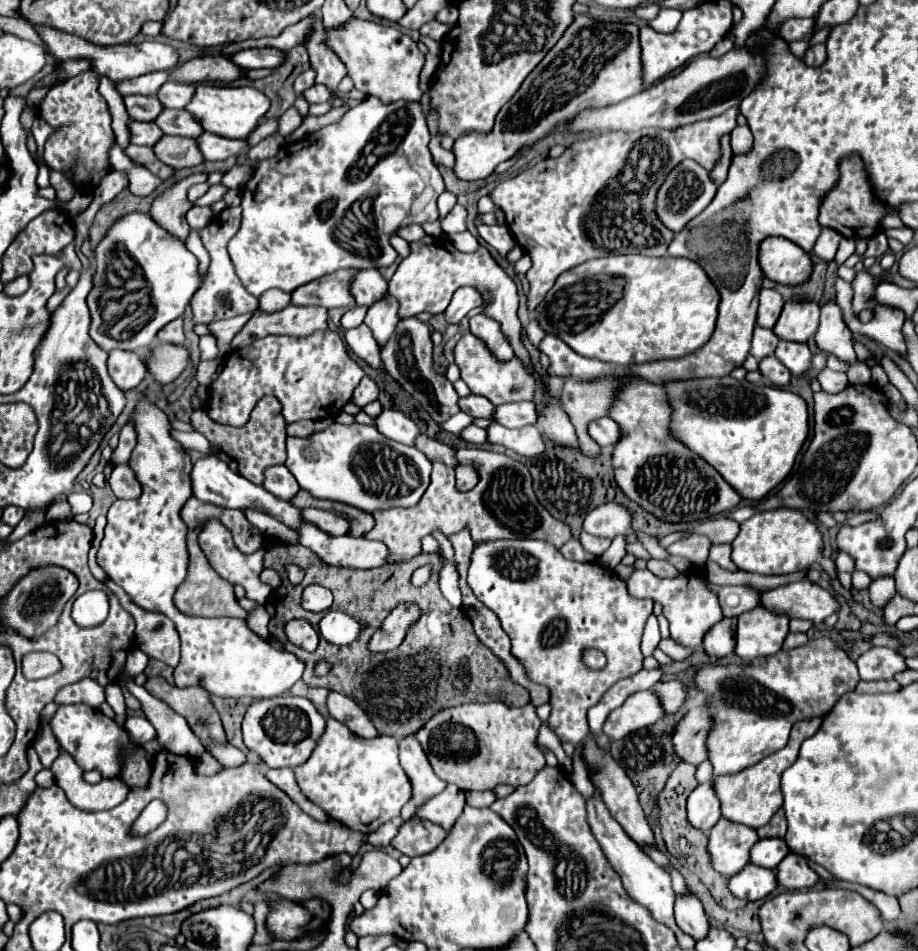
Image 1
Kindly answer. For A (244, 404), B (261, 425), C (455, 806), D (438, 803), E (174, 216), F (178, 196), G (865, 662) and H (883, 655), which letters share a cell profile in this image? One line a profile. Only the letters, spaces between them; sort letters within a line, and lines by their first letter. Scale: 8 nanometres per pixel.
A
B
C D
E F
G H

